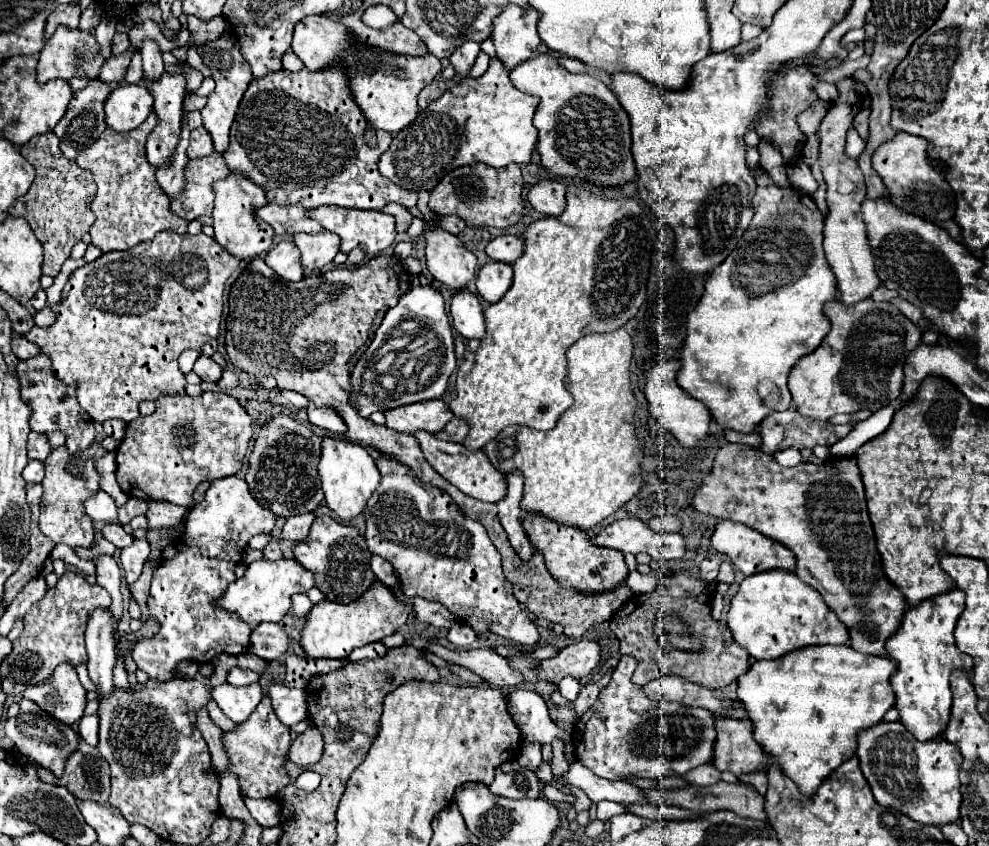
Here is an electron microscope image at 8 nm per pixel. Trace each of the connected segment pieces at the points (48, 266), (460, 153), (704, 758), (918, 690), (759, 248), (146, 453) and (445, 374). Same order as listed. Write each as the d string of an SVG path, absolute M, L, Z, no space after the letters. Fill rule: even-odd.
M54 134L34 136L28 144L20 146L20 154L34 166L36 180L30 190L18 198L14 208L10 208L10 216L26 218L34 234L44 246L44 264L42 274L56 276L66 258L70 258L70 250L76 242L82 240L82 234L90 230L94 224L94 212L88 204L94 198L94 178L92 172L82 170L60 152L60 140Z
M492 58L490 68L480 78L464 78L460 84L452 86L448 92L444 92L438 100L434 100L426 110L418 114L418 118L400 130L390 148L382 154L378 168L380 172L394 180L394 184L406 188L406 190L432 190L432 180L440 180L442 172L454 170L458 166L466 166L472 162L486 162L494 168L504 168L512 162L516 164L528 164L532 158L532 150L538 142L538 130L532 124L534 110L538 106L538 98L520 92L516 86L512 86L506 68L500 64L500 60Z
M622 656L620 658L620 664L618 668L614 670L612 678L610 678L610 684L600 692L596 704L580 718L580 724L574 728L572 732L572 744L576 748L576 756L580 758L580 762L590 768L596 776L600 778L606 778L606 780L622 780L622 778L666 778L666 776L684 776L686 772L702 766L702 764L710 764L712 762L712 754L714 754L714 744L716 744L716 730L714 730L714 724L716 724L716 716L710 712L710 710L704 710L704 708L692 708L692 706L684 706L684 704L674 704L674 702L662 702L658 704L656 700L650 700L644 692L642 692L642 686L634 684L632 682L632 674L636 670L636 660L632 660L632 656Z
M960 588L926 598L904 612L900 628L886 642L888 654L898 662L896 672L890 676L892 690L896 692L896 708L902 724L918 740L930 740L944 734L950 712L950 672L954 668L972 672L972 658L954 644L954 628L962 610L964 596Z
M760 170L756 172L756 184L758 184L758 192L754 196L754 218L748 226L748 230L744 232L742 240L738 242L738 248L734 248L734 252L720 264L712 270L710 278L706 280L706 286L704 286L704 296L700 298L698 306L688 314L688 326L686 326L686 340L684 340L684 346L680 348L680 370L678 370L678 384L696 400L704 402L704 406L708 406L708 410L712 412L712 418L722 424L722 426L728 426L736 432L752 432L764 418L768 412L776 410L776 408L782 408L782 410L788 410L792 406L792 394L788 390L788 374L792 370L792 366L798 362L800 356L804 354L810 354L814 352L820 342L828 336L830 332L830 320L826 318L824 314L824 306L832 300L836 300L836 280L834 280L834 274L832 270L828 268L828 262L824 258L824 250L822 250L822 228L824 228L824 214L818 210L818 206L814 204L812 196L810 194L804 194L804 192L798 192L790 186L790 190L784 190L784 188L778 188L770 176ZM762 378L770 378L780 394L782 394L782 402L778 406L768 406L764 400L758 400L758 392L756 392L756 384L762 380Z
M204 392L198 398L190 396L160 396L156 400L156 412L150 416L140 416L126 426L126 436L116 452L116 480L128 496L142 500L164 500L184 508L194 506L194 490L200 482L234 476L246 458L250 440L254 436L254 418L244 410L244 406L228 394Z
M412 286L402 300L390 308L374 334L372 344L352 368L352 402L360 410L360 416L370 416L376 410L390 410L404 404L440 398L448 386L448 378L456 368L452 326L446 316L444 296L434 286Z

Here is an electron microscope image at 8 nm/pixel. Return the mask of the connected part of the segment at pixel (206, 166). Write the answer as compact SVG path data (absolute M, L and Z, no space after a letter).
M212 152L210 156L188 160L186 166L186 190L180 198L172 202L172 212L194 220L198 216L212 216L214 188L212 184L220 178L226 178L230 170L222 160L222 154Z

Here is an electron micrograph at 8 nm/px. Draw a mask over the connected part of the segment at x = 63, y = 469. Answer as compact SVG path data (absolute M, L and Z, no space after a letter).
M92 442L88 450L70 454L66 446L58 446L50 452L46 462L46 476L42 480L44 496L42 496L42 512L40 512L40 530L54 544L66 544L70 548L90 548L94 542L94 522L86 512L82 512L82 504L100 490L100 476L96 470L96 460L104 458L106 450Z

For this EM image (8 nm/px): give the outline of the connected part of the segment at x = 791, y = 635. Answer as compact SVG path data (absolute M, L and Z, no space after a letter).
M792 570L758 572L744 578L730 600L728 628L734 640L758 660L774 660L810 644L846 644L850 640L846 626L826 608L822 596L808 584L802 584Z

